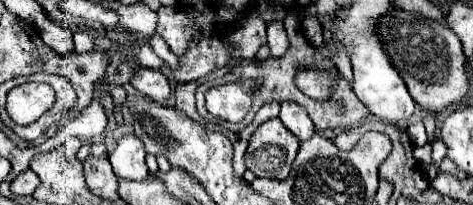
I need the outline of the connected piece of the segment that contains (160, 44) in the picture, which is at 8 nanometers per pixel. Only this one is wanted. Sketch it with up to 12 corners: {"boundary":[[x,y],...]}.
{"boundary":[[161,35],[149,39],[153,51],[171,69],[177,69],[179,57],[169,49]]}

